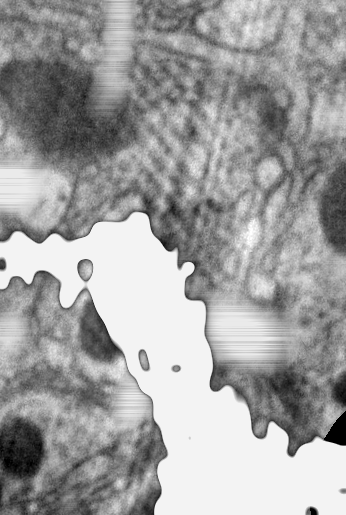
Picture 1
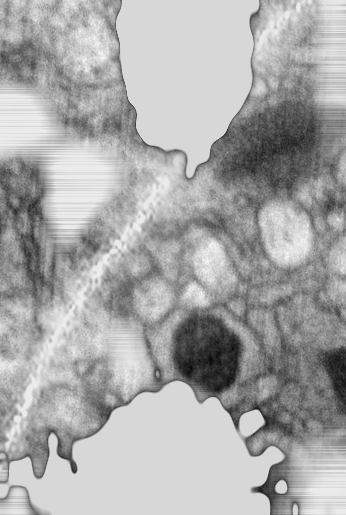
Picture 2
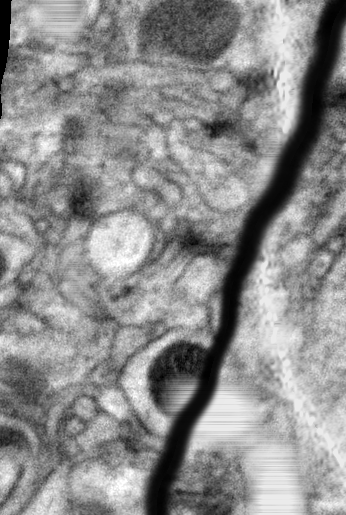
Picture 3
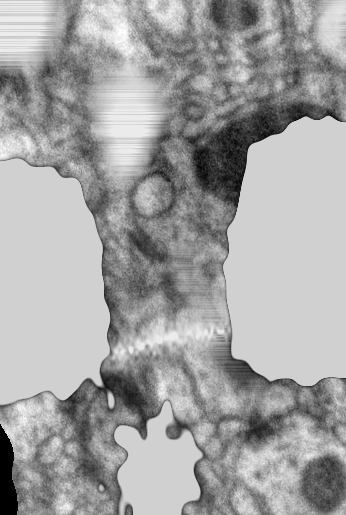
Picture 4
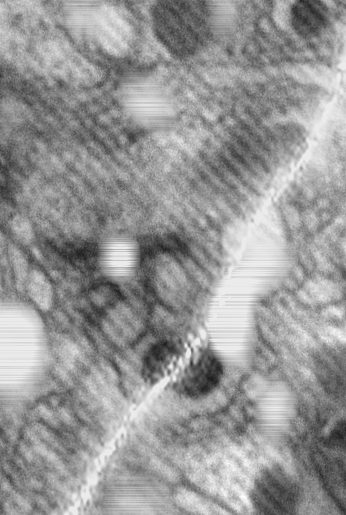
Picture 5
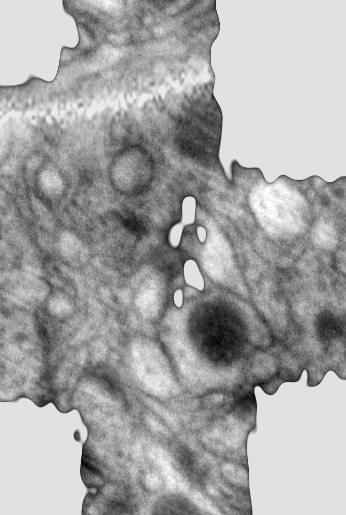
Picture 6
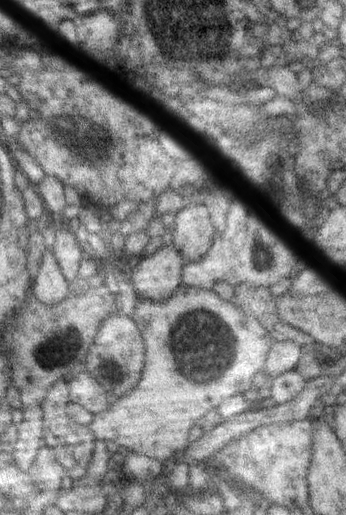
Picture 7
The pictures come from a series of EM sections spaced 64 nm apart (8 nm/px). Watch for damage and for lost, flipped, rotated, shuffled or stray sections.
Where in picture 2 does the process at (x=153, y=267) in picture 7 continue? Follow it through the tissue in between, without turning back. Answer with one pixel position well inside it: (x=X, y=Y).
(x=153, y=300)

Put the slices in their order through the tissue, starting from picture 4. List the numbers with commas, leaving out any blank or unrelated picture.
4, 6, 1, 2, 5, 3, 7

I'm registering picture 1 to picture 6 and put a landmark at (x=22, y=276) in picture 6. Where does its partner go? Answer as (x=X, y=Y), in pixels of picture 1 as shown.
(x=299, y=260)

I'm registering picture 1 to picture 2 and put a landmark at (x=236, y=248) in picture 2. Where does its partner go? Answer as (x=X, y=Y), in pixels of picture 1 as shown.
(x=93, y=215)

